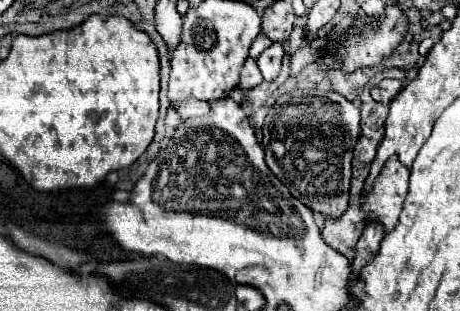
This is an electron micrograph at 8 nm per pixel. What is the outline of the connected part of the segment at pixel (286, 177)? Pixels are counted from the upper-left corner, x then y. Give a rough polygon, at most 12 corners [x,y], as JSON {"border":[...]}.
{"border":[[334,90],[278,96],[262,132],[290,194],[348,204],[360,108]]}

